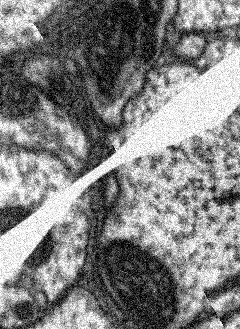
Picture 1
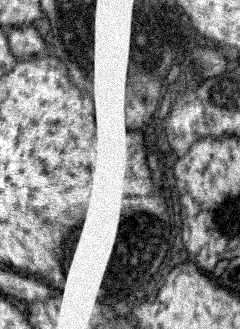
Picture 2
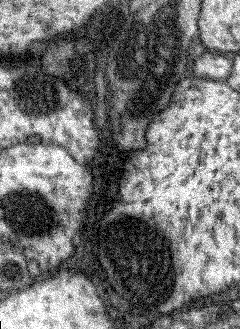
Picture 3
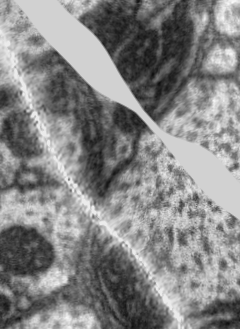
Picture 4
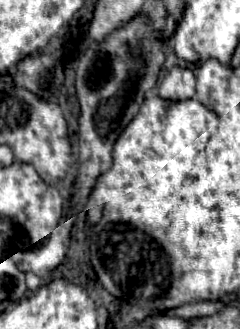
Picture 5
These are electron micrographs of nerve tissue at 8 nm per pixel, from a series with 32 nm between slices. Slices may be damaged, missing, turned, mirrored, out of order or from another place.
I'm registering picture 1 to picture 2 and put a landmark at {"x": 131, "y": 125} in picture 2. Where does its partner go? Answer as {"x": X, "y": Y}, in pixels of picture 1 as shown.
{"x": 115, "y": 128}

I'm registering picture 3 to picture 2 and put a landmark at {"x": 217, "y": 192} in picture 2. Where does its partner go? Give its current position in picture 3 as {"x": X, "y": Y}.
{"x": 48, "y": 192}

